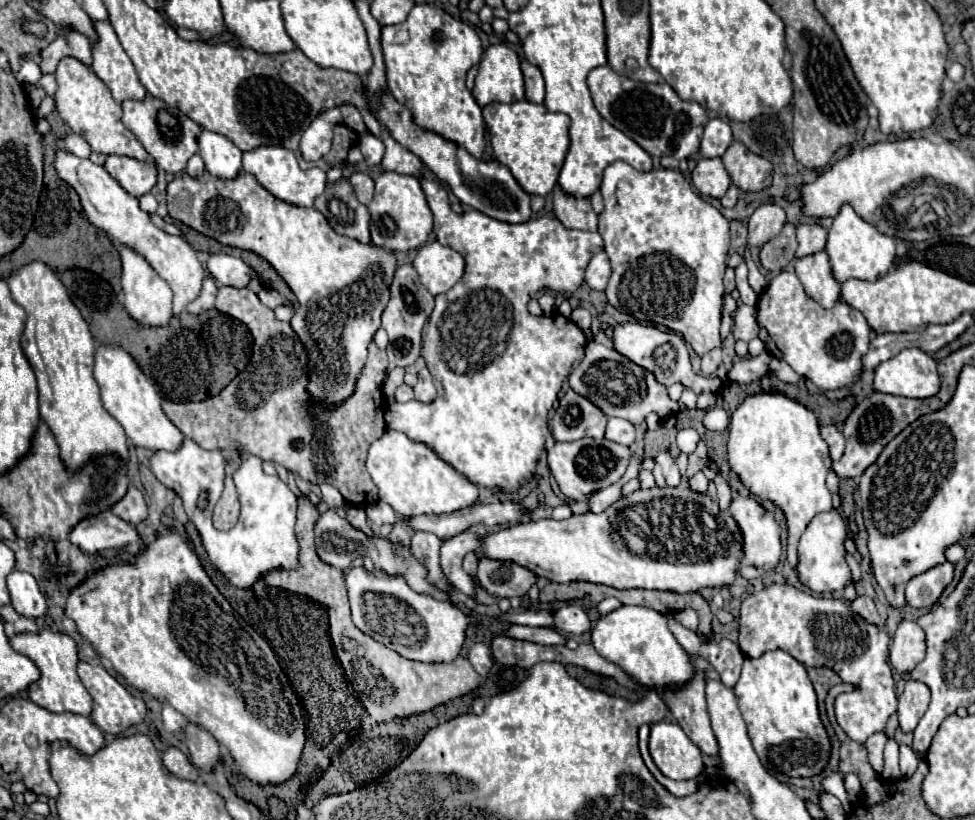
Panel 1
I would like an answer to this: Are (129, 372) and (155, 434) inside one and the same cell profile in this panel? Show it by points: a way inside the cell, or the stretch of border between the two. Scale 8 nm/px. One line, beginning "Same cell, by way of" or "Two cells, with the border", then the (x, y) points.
Same cell, by way of (144, 412)

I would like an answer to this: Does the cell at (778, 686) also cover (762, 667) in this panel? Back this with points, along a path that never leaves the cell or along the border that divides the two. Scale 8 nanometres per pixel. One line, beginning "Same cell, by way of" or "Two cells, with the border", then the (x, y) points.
Same cell, by way of (768, 678)

